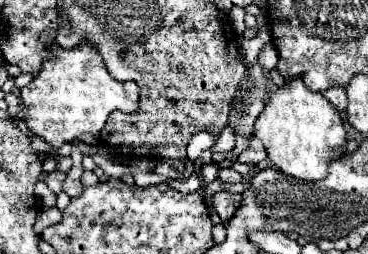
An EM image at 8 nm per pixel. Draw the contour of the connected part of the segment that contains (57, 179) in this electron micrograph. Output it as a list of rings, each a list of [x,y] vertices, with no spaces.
[[[51,172],[51,174],[47,174],[47,178],[45,178],[45,184],[55,192],[55,194],[59,194],[61,192],[61,184],[63,184],[63,180],[65,180],[65,174],[63,172]]]

